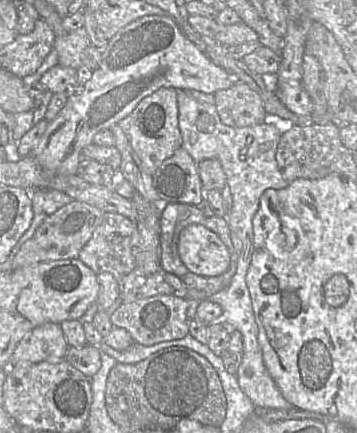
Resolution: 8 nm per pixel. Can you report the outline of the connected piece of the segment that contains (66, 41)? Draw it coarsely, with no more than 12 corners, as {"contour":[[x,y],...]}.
{"contour":[[84,26],[56,36],[59,65],[83,66],[82,54],[91,45]]}

